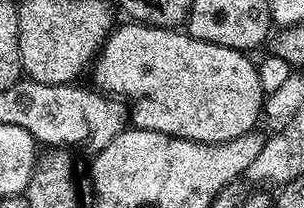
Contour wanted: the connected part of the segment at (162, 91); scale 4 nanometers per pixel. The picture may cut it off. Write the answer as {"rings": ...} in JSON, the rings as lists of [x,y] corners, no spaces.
{"rings":[[[135,21],[125,24],[125,27],[118,28],[116,32],[113,30],[107,36],[95,67],[100,74],[99,86],[105,92],[118,97],[126,95],[136,102],[136,108],[130,111],[130,119],[135,126],[190,141],[215,144],[242,137],[257,126],[256,122],[262,119],[266,96],[258,77],[258,66],[248,60],[251,58],[245,52],[198,41],[180,29],[150,27]]]}

